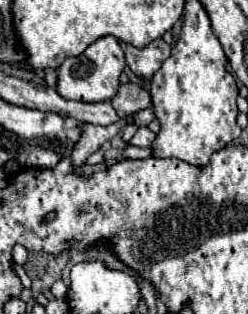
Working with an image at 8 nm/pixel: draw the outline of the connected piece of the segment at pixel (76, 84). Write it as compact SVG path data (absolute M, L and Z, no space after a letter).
M100 37L96 43L88 45L88 49L78 57L68 57L56 71L58 71L58 85L56 91L60 97L72 99L72 101L86 101L86 103L98 103L98 101L110 101L118 91L118 77L124 69L124 53L120 43L114 37Z

